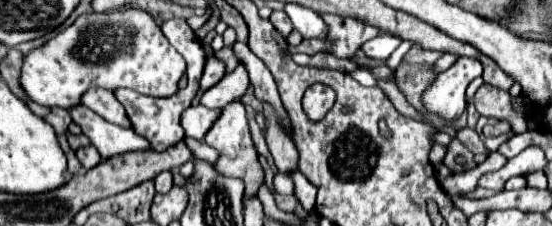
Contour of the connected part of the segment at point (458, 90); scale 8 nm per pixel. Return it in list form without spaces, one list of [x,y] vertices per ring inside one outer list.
[[[460,57],[456,65],[436,77],[436,81],[424,91],[422,101],[428,113],[438,115],[444,121],[454,121],[466,109],[466,87],[474,77],[482,75],[482,63],[478,57]]]

